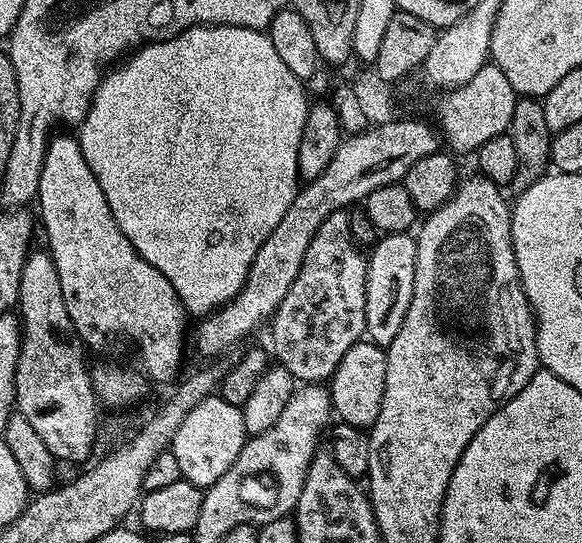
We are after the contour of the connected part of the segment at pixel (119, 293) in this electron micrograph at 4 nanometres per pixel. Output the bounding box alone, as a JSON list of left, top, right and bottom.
[37,134,188,383]

